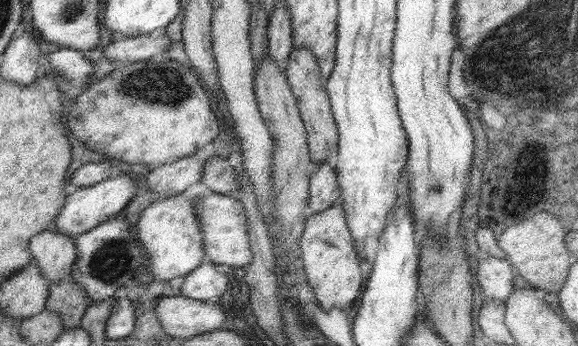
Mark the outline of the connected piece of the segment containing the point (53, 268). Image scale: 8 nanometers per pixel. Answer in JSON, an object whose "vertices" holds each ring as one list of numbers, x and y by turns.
{"vertices":[[52,228,32,236,28,241,28,250,32,256,32,263,39,269,40,276,49,285,44,309,61,319,63,330,79,327,82,314,87,309,89,301,85,297,84,292,74,284,74,281,69,279,74,260,76,259,74,239,64,236]]}

